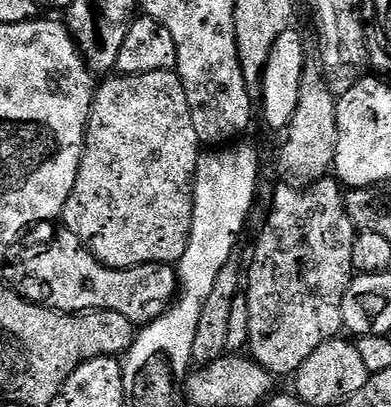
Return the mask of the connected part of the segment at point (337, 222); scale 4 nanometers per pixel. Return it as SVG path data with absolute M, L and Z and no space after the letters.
M324 179L306 187L282 184L276 187L271 197L267 222L259 233L251 266L245 269L245 341L249 346L249 356L279 379L286 373L287 376L294 375L301 363L305 363L305 359L309 359L309 355L321 347L321 343L340 336L343 329L343 300L353 280L353 243L357 232L347 215L345 193L338 180Z

